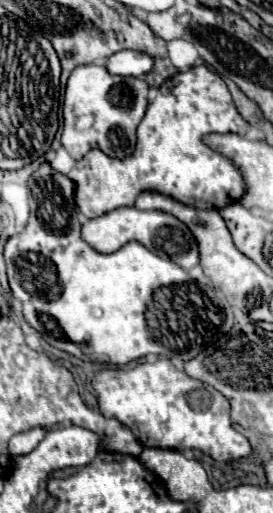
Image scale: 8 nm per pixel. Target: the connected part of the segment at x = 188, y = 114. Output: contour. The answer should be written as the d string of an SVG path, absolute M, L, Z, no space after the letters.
M198 65L198 67L190 67L188 71L180 71L172 77L168 77L168 81L164 81L164 85L158 87L156 99L148 105L146 115L138 125L136 151L128 159L112 159L112 157L104 155L100 149L92 149L68 173L68 177L74 181L76 209L86 217L100 217L118 207L134 205L136 195L140 191L148 191L148 189L168 195L184 205L202 207L202 209L214 209L214 207L222 209L224 205L236 203L244 195L244 179L242 179L238 167L224 155L206 147L202 137L206 133L246 135L248 129L250 129L250 125L238 113L238 109L232 101L232 95L220 75L210 71L206 65Z

